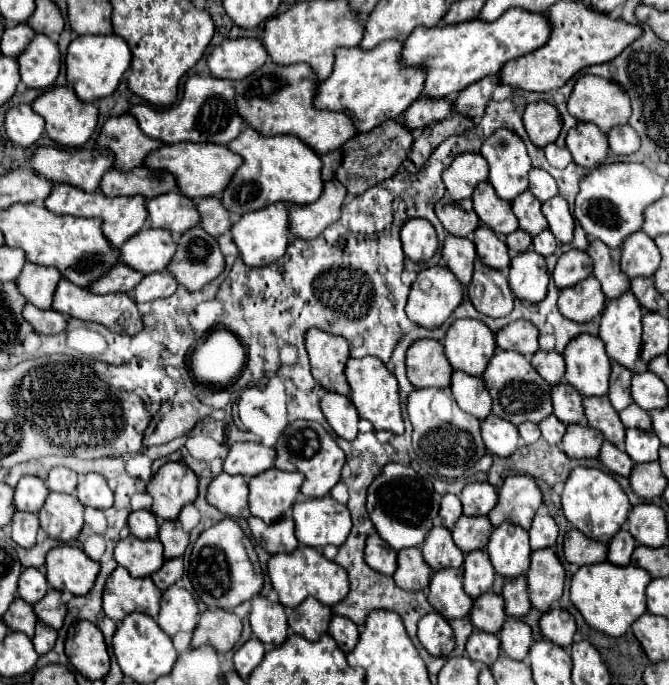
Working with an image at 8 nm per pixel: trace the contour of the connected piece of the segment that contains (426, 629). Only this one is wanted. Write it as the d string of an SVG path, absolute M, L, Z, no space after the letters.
M431 612L419 620L419 632L417 634L419 634L423 648L433 656L449 656L453 646L455 646L453 628L437 612Z

